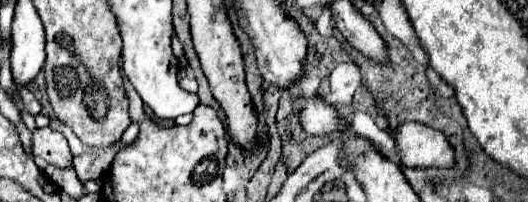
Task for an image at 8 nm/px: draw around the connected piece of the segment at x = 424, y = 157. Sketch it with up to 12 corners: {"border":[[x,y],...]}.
{"border":[[402,123],[396,153],[408,167],[452,167],[444,133]]}

